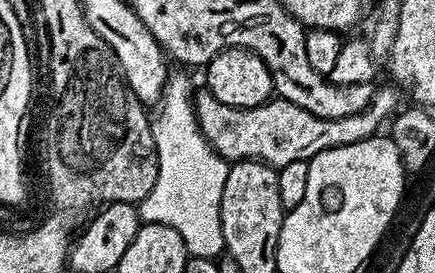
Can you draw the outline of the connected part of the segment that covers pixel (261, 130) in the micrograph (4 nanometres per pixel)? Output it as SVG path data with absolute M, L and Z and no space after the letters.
M392 84L389 85L382 89L374 88L371 103L367 103L359 115L347 115L347 119L319 119L319 115L311 115L311 111L303 111L303 107L295 107L295 103L280 99L270 99L261 105L240 109L219 103L219 99L208 91L198 92L194 96L193 109L197 112L197 125L205 136L205 142L220 157L230 163L262 161L264 165L279 170L287 167L287 163L309 162L322 151L331 151L331 147L347 147L351 143L378 136L386 122L403 105L402 94Z

